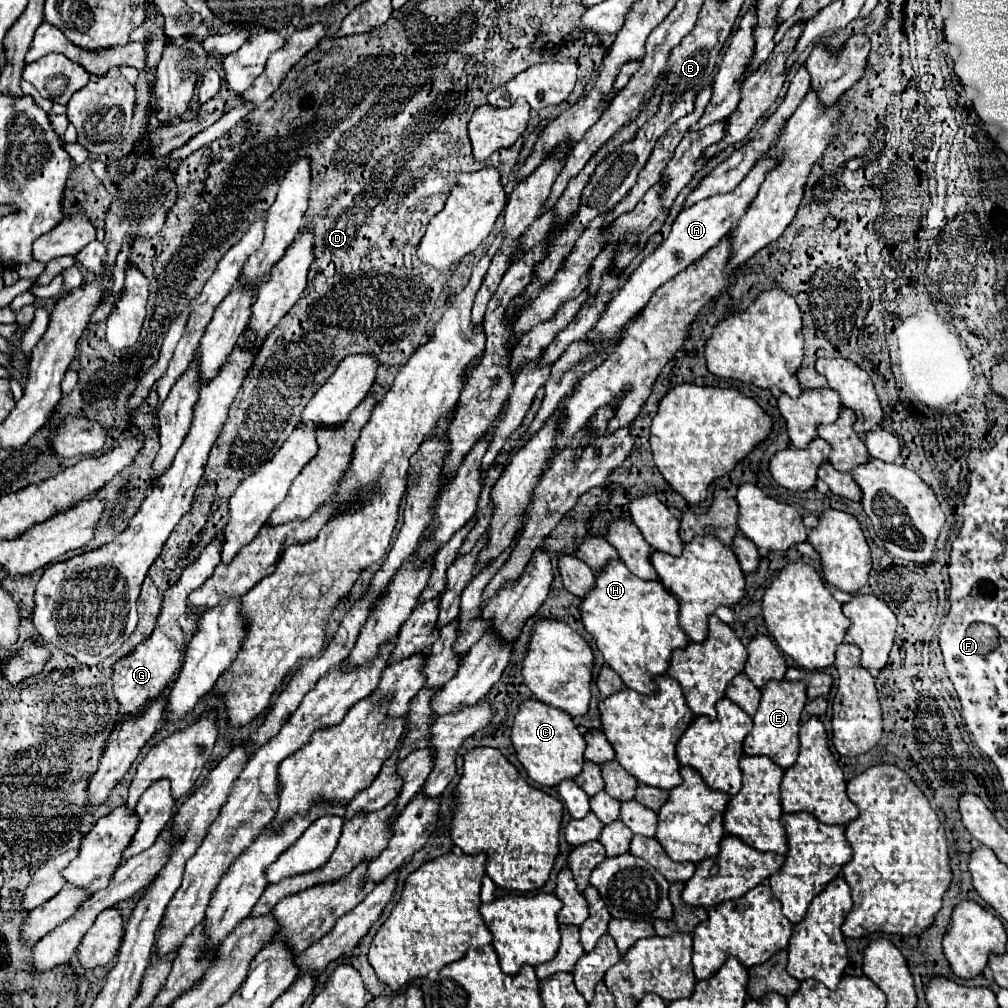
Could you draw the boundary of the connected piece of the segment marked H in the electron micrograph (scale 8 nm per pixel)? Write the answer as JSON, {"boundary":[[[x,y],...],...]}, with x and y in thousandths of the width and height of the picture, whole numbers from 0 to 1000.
{"boundary":[[[616,556],[602,558],[586,583],[576,593],[576,617],[592,639],[602,661],[606,661],[618,679],[636,688],[648,688],[648,671],[658,669],[664,661],[666,647],[678,643],[684,633],[674,623],[674,599],[654,575],[636,575],[618,562]]]}

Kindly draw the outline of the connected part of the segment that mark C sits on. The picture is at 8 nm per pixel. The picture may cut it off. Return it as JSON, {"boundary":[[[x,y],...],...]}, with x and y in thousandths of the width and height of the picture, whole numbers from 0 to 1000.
{"boundary":[[[521,692],[515,696],[507,722],[507,736],[523,770],[537,780],[553,780],[557,774],[570,772],[576,766],[580,734],[568,712],[553,702],[533,696],[531,692]]]}

